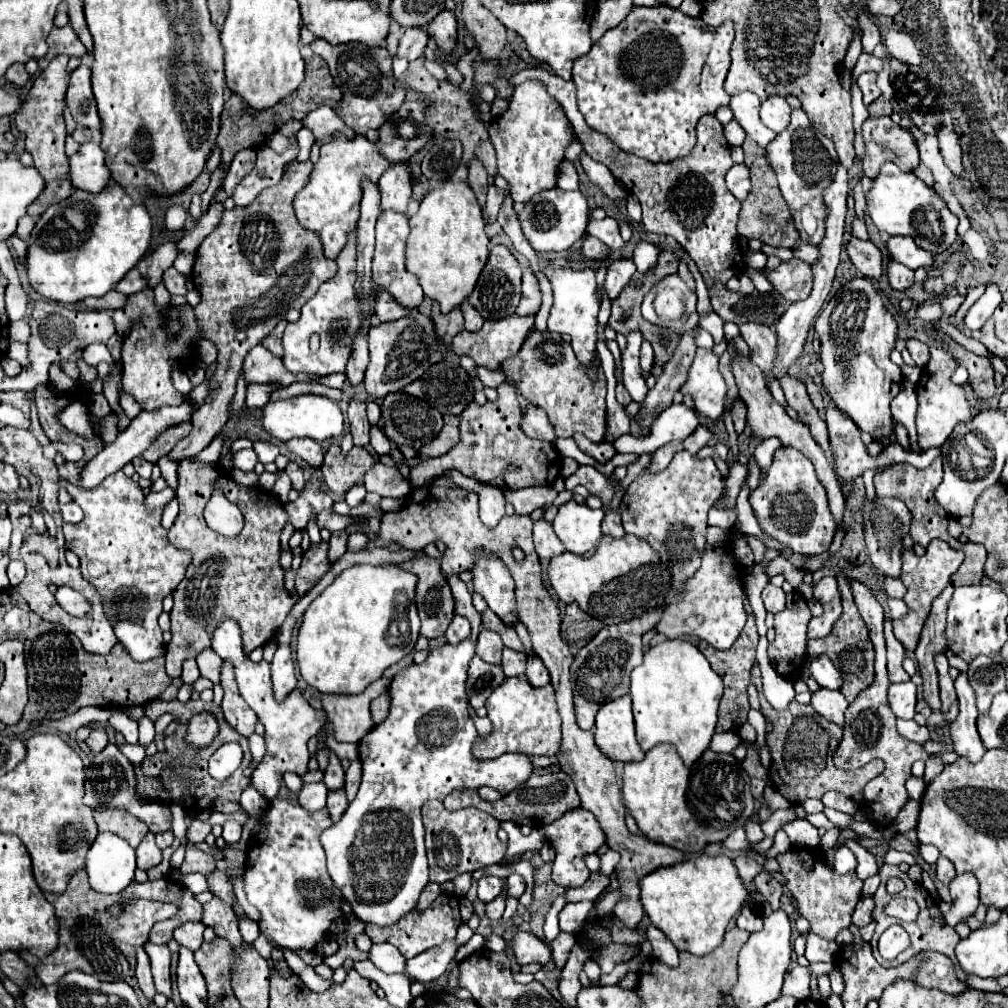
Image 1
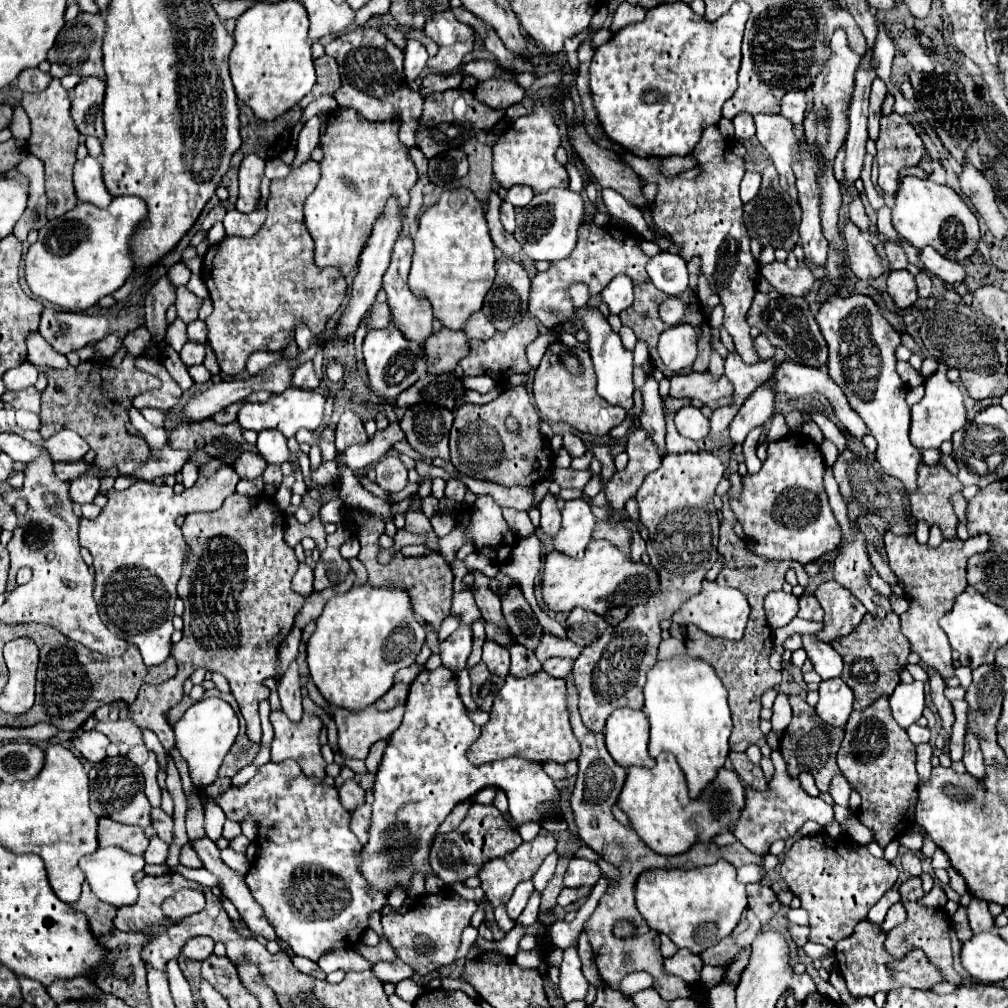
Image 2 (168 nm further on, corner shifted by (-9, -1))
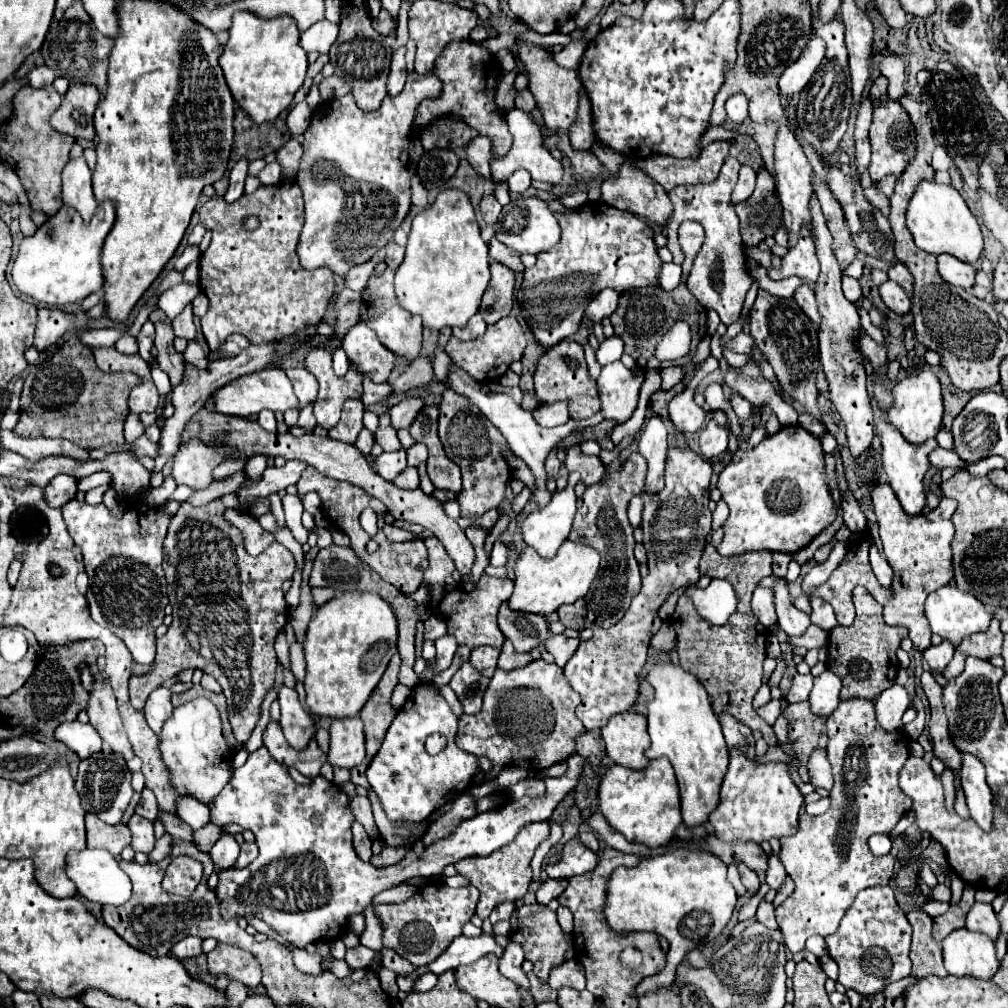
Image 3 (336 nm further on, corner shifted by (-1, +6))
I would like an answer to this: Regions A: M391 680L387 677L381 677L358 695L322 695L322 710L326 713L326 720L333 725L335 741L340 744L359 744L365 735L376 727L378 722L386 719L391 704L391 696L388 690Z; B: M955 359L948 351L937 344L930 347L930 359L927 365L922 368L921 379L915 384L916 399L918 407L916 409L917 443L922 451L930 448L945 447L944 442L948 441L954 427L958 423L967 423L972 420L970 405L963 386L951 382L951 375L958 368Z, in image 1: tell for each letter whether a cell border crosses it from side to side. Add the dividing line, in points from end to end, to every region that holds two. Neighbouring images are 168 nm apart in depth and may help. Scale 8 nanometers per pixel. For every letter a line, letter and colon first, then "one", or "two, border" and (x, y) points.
A: two, border (387, 690), (383, 690), (369, 704), (370, 715), (377, 722)
B: one

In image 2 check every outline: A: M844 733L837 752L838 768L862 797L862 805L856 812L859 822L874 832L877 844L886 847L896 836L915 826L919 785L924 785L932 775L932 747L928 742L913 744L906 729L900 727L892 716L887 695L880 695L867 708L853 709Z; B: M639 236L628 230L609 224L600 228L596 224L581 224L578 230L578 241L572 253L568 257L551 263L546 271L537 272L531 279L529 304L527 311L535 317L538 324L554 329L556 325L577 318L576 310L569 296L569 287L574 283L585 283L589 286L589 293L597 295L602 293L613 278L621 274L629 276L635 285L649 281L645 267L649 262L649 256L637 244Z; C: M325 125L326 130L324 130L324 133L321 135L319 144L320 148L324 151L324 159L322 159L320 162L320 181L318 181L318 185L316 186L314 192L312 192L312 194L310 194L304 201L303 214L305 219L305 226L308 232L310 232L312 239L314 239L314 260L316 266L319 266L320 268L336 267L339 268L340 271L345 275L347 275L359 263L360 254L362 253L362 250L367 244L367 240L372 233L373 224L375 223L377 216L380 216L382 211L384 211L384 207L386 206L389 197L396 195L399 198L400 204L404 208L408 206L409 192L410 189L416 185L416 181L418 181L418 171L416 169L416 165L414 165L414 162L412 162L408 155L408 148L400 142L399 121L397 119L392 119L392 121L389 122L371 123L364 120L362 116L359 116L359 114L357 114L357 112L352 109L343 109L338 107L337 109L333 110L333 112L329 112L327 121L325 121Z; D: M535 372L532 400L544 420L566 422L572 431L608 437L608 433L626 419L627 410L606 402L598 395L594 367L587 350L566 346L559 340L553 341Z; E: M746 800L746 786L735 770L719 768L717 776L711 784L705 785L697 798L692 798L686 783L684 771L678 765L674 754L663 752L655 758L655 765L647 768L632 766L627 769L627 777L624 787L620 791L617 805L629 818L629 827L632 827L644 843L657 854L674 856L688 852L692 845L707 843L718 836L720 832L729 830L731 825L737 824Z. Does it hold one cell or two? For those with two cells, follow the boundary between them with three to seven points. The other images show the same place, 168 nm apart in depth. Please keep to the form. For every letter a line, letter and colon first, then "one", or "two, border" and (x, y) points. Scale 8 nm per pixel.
A: two, border (916, 745), (915, 769), (919, 784)
B: one
C: one
D: one
E: one

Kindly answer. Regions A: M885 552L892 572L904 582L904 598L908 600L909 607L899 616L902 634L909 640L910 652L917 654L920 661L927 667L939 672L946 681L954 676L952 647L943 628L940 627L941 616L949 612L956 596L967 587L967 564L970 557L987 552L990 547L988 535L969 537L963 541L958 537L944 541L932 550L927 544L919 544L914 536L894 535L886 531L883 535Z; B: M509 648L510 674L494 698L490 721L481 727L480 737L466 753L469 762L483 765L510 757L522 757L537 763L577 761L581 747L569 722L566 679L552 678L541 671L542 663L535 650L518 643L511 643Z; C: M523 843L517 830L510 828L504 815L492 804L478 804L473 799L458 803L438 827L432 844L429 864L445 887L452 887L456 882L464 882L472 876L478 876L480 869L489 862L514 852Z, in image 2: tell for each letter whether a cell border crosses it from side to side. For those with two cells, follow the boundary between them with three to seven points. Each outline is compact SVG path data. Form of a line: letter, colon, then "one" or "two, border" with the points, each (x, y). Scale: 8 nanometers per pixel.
A: one
B: two, border (541, 671), (536, 671), (523, 677), (509, 675)
C: two, border (472, 800), (460, 823), (450, 831), (437, 835)

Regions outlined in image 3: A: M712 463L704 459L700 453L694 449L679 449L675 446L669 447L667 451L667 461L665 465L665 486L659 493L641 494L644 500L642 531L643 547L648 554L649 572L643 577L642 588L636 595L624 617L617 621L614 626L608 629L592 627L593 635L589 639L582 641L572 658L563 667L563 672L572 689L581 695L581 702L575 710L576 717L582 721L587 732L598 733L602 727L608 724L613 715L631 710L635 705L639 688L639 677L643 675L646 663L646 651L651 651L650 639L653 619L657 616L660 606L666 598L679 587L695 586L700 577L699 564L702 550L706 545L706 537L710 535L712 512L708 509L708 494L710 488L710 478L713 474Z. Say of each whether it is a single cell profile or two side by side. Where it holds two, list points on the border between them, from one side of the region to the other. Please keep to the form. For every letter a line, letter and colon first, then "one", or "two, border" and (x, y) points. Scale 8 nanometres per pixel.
A: one

